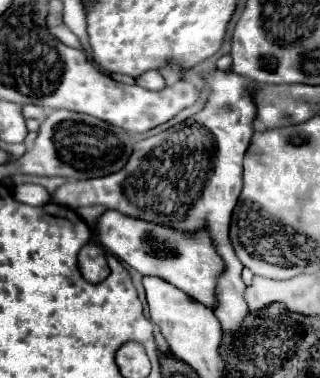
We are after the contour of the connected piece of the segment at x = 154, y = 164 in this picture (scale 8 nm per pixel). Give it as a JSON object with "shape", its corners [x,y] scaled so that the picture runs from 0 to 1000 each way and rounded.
{"shape":[[[691,185],[653,190],[641,217],[653,222],[659,249],[616,312],[616,333],[541,333],[491,360],[434,370],[384,450],[266,481],[209,476],[172,508],[172,529],[222,556],[316,540],[397,571],[584,614],[659,603],[666,640],[709,704],[678,746],[684,810],[672,815],[672,836],[684,841],[697,878],[741,878],[766,831],[778,831],[778,810],[759,788],[759,698],[741,688],[716,635],[716,582],[759,497],[759,407],[791,360],[803,286],[791,280],[784,249],[797,217]]]}

